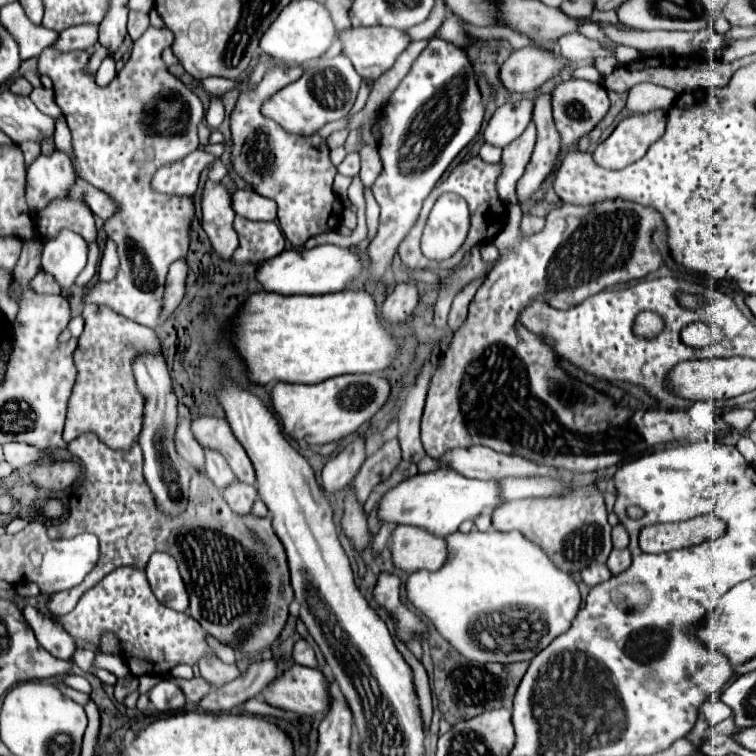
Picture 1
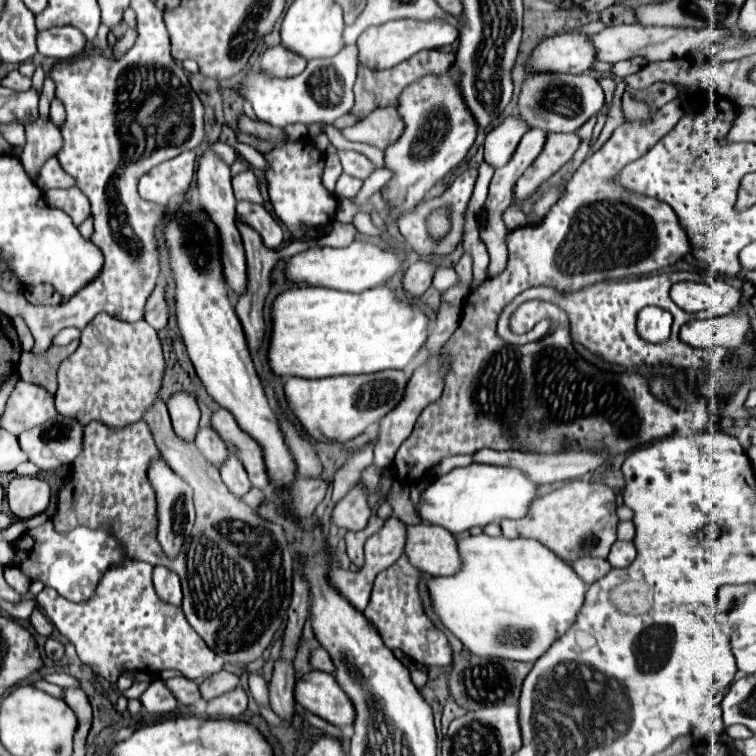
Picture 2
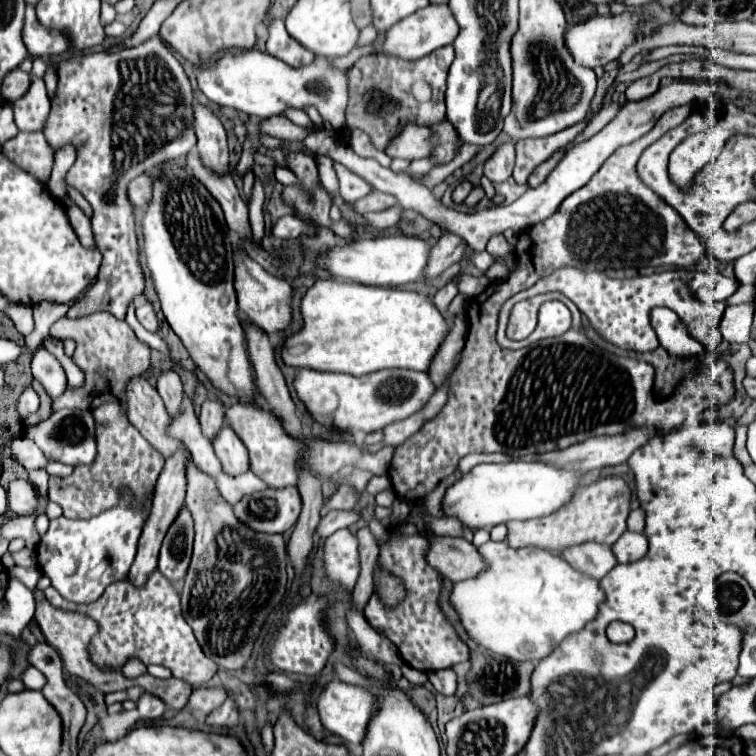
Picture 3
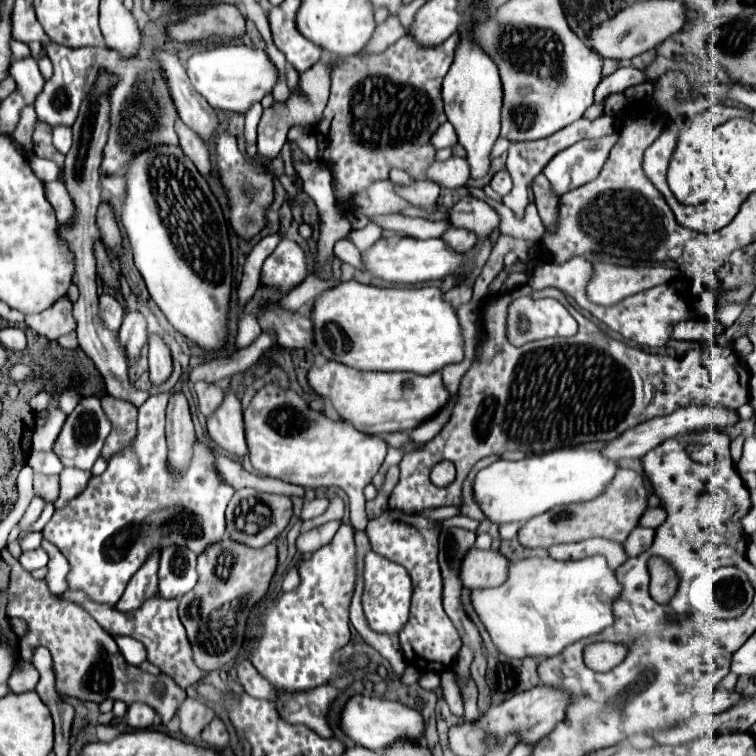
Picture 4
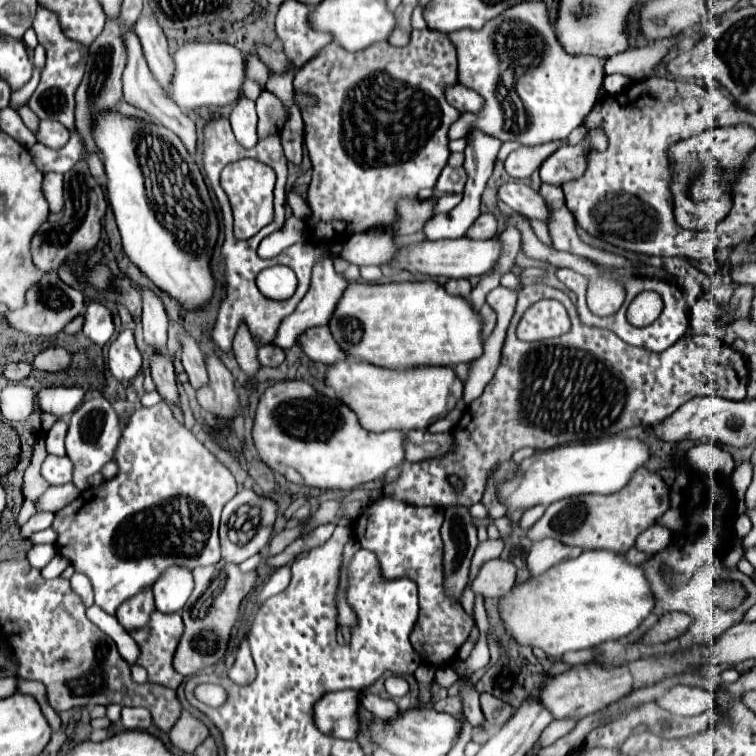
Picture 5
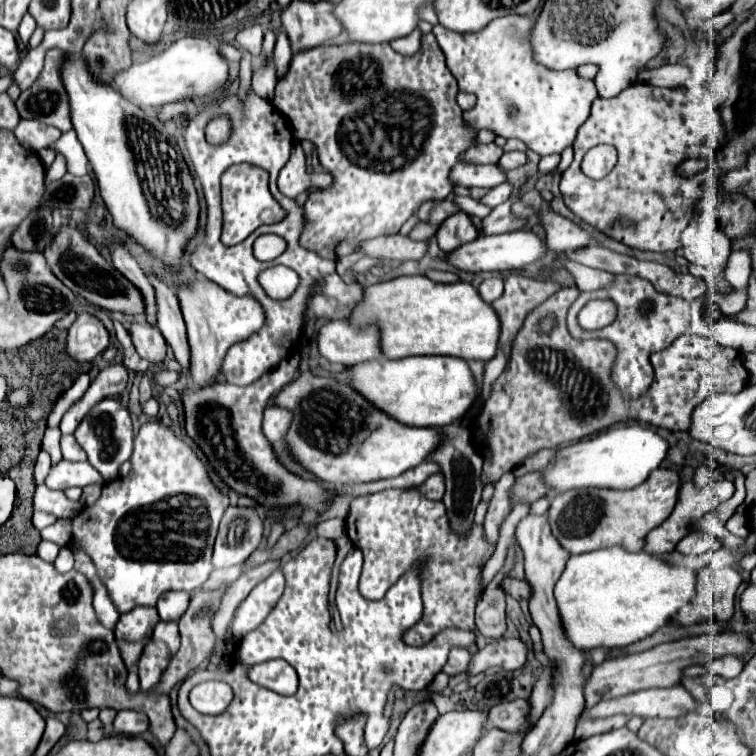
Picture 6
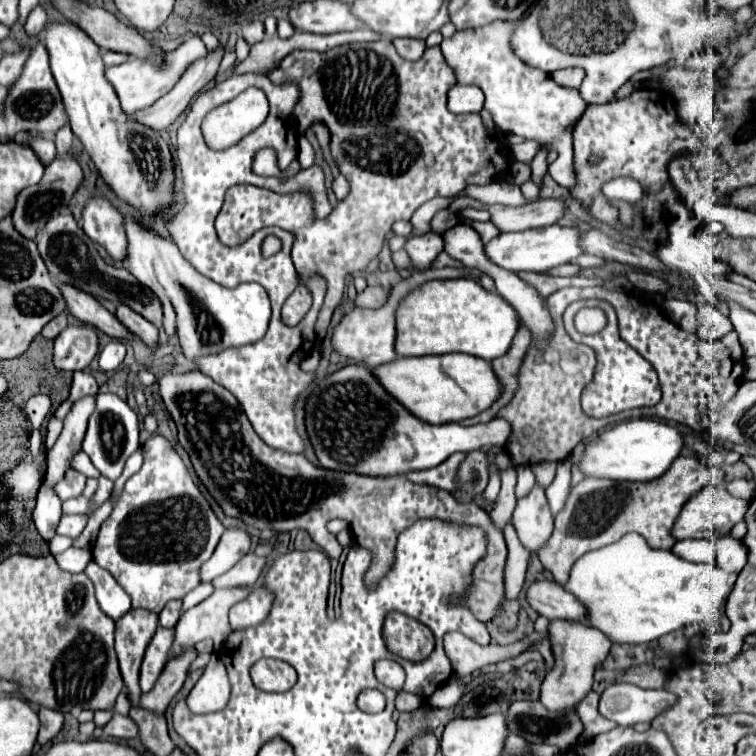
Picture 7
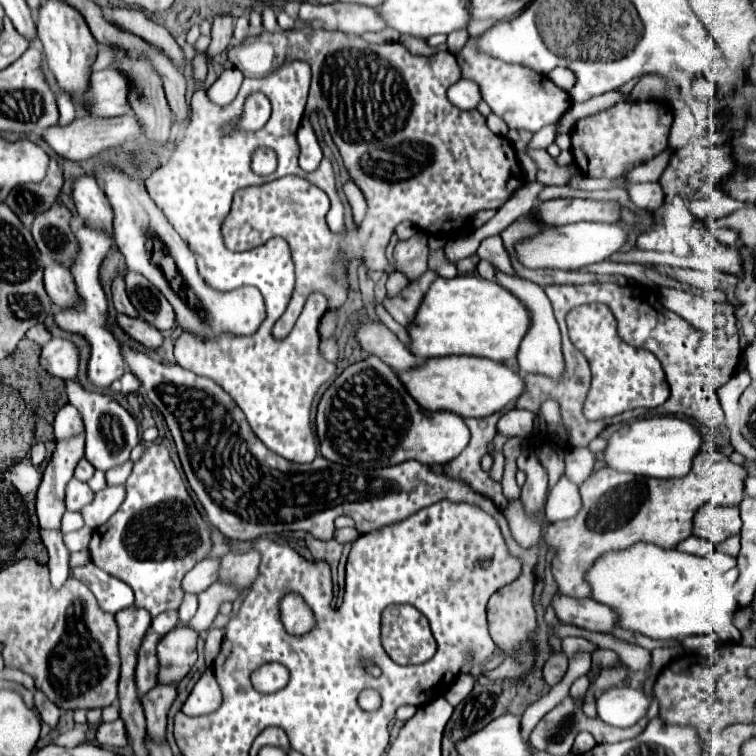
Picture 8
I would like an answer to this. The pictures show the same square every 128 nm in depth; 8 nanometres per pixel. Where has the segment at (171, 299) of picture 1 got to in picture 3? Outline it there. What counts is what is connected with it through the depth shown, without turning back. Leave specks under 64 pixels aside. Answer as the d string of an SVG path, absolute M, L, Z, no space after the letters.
M142 302L142 304L136 308L136 318L138 318L138 322L140 322L148 332L156 332L158 320L156 320L156 314L154 314L154 308L152 308L150 302Z

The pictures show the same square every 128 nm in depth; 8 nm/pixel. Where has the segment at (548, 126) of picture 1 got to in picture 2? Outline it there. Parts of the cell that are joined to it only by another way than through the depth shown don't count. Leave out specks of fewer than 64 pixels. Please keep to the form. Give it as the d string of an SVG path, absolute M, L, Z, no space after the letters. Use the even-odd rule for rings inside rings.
M548 134L544 152L534 160L534 164L516 182L516 196L526 198L538 190L552 174L556 174L578 150L582 138L572 134ZM508 208L508 210L504 212L502 220L504 220L504 224L506 224L508 230L514 230L514 228L520 228L520 226L528 224L526 214L524 214L522 210L518 210L518 208Z

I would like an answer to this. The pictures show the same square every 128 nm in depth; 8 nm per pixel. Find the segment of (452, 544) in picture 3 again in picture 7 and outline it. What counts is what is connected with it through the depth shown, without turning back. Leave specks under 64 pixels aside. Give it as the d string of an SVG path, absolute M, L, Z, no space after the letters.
M554 580L534 582L528 590L528 602L536 612L550 620L586 620L586 608L582 602Z

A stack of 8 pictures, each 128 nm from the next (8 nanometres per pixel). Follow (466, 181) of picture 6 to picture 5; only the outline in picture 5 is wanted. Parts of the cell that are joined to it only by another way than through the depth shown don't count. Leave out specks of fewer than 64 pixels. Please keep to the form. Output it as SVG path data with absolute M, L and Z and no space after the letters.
M446 165L434 189L442 193L462 193L466 180L467 173L463 167L452 168Z

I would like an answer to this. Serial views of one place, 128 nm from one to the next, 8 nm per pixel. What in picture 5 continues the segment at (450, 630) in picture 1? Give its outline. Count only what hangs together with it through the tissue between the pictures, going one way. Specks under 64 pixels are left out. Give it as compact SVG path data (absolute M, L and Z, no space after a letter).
M586 550L578 558L560 562L558 566L550 568L540 578L528 578L526 584L514 586L508 596L500 602L500 614L506 624L506 630L522 644L522 636L528 636L530 646L542 648L550 658L552 664L560 664L562 656L570 650L594 648L608 640L620 640L636 630L648 614L654 610L656 598L650 588L650 582L644 576L642 566L628 562L624 556L610 552L610 550Z

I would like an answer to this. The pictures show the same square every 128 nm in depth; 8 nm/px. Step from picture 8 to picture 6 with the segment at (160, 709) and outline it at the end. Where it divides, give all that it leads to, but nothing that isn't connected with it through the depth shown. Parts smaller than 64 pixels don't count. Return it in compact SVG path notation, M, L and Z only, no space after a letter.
M224 588L220 590L214 590L214 592L198 592L192 600L190 600L190 606L188 610L184 612L184 616L178 620L178 626L180 626L180 636L182 636L182 644L180 644L180 650L172 656L168 668L164 670L160 682L148 690L148 694L168 694L176 684L180 684L192 670L198 668L198 664L202 664L204 660L208 660L212 648L214 648L214 632L210 628L210 620L220 604L220 596L222 596Z

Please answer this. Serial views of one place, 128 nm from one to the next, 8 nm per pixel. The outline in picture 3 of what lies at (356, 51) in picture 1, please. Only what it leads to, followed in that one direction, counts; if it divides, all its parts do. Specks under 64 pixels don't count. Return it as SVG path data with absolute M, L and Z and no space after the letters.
M430 4L428 8L422 8L414 14L410 14L408 18L400 20L398 24L394 24L394 28L390 28L386 32L386 42L380 48L380 52L400 56L404 60L416 60L416 58L430 54L436 48L452 44L456 36L458 36L458 24L456 24L448 4Z

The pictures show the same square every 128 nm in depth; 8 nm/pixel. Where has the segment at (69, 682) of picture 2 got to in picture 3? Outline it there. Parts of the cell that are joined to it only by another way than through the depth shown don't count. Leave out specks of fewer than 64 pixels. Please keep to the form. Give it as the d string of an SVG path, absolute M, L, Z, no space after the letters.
M28 666L20 678L22 678L22 682L24 682L24 686L26 686L28 690L40 690L40 688L46 684L44 674L40 674L40 672L38 672L36 668L32 668L32 666Z

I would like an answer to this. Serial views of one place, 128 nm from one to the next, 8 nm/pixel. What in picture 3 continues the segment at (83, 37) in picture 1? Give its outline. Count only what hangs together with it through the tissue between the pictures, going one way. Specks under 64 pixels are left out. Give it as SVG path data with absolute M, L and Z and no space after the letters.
M26 4L26 18L24 18L24 28L22 28L22 38L32 56L52 56L52 54L62 54L64 50L70 48L70 42L66 40L64 34L56 30L48 30L40 26L36 20L32 4Z

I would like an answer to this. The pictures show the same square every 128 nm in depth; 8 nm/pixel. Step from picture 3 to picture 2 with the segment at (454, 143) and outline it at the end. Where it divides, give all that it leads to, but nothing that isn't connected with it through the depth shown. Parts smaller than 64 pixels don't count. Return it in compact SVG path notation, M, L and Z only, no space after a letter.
M454 66L444 76L424 76L410 84L400 96L398 112L406 122L406 130L404 136L386 150L386 168L394 172L394 178L386 186L386 200L394 204L390 210L394 218L414 210L422 196L464 160L478 132L456 88Z

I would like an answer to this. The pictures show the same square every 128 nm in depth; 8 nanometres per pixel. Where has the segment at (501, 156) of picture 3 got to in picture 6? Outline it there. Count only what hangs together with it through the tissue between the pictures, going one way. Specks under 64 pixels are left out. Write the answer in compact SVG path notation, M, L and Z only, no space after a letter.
M536 190L526 192L522 196L522 200L532 204L532 206L536 206L536 208L540 208L540 212L542 212L542 226L546 230L546 242L548 242L548 246L552 250L558 250L558 252L580 250L580 248L588 248L588 246L596 244L594 238L584 228L580 228L572 220L552 212L548 208L548 202L544 202Z

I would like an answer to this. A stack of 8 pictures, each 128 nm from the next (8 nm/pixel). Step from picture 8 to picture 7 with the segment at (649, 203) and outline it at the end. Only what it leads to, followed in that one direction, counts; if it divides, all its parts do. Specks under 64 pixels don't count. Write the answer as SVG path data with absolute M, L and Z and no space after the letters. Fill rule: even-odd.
M492 22L488 26L482 28L474 28L474 30L462 30L456 32L452 38L442 40L440 48L446 62L452 64L452 70L456 72L458 84L476 84L484 96L484 108L494 116L494 122L498 128L502 128L502 132L506 134L516 134L522 136L526 140L540 140L544 146L550 146L552 150L558 152L558 160L550 164L548 174L564 188L574 188L576 186L576 174L574 174L574 158L572 158L572 124L576 118L582 116L582 112L586 110L586 102L582 100L580 92L574 88L562 88L558 86L550 74L532 68L528 64L524 64L516 54L512 54L510 46L508 46L508 38L512 32L512 22ZM614 178L604 184L602 192L606 198L618 198L618 200L634 202L634 204L638 204L638 200L646 194L644 186L632 178Z

